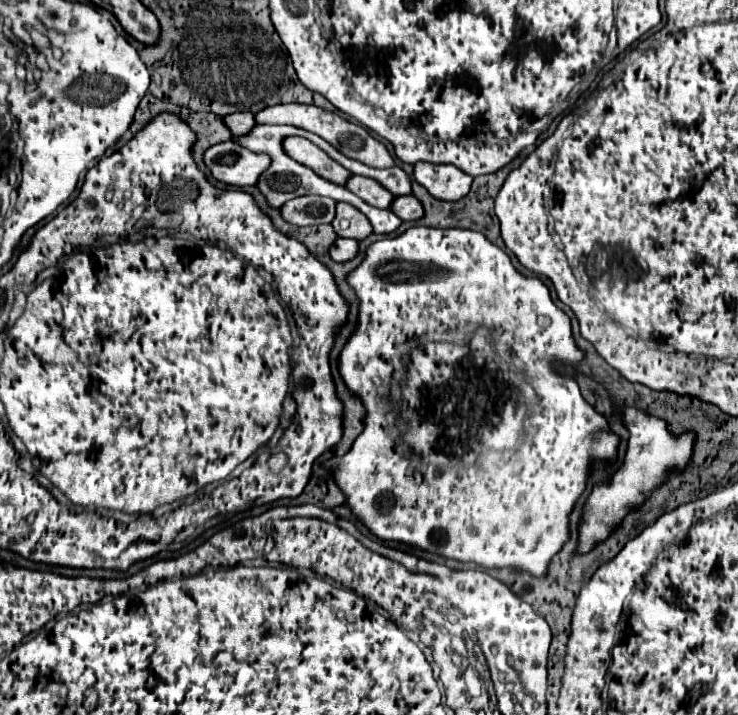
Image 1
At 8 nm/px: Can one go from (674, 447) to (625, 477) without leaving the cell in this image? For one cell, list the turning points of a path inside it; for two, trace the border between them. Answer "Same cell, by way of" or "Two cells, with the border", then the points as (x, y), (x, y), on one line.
Same cell, by way of (649, 458)

